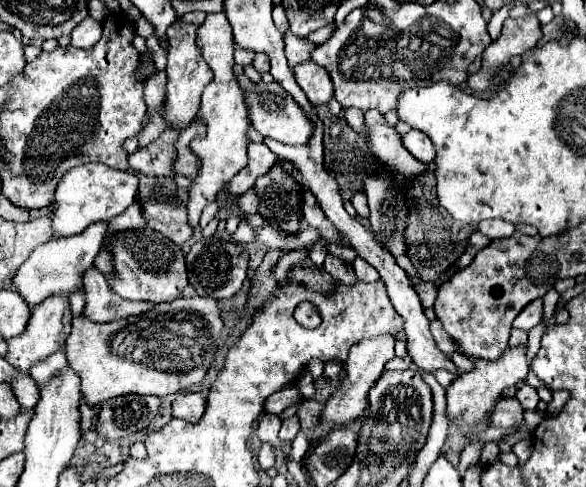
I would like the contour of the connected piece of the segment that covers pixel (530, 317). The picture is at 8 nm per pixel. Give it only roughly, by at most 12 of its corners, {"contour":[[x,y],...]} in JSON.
{"contour":[[535,299],[513,321],[513,329],[533,329],[543,301]]}

